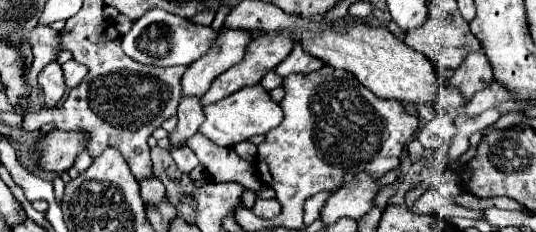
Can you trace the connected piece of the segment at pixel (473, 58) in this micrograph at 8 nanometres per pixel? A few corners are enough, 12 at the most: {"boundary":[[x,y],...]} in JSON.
{"boundary":[[482,51],[466,55],[450,85],[466,101],[492,81],[492,65]]}

